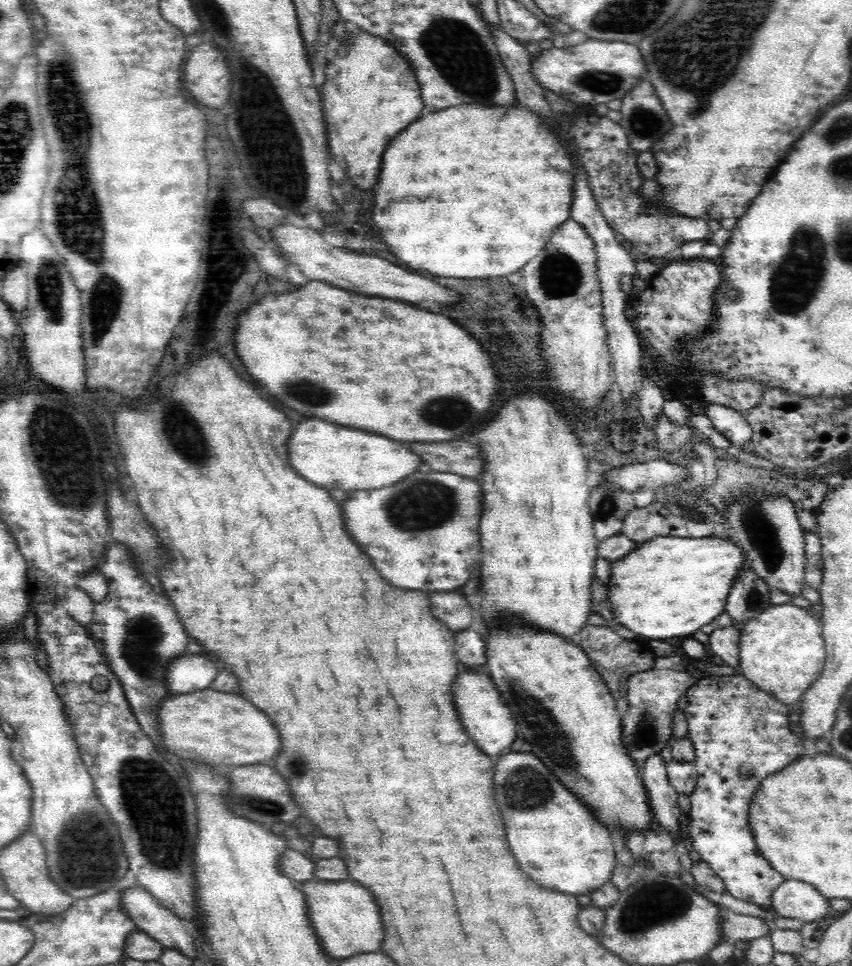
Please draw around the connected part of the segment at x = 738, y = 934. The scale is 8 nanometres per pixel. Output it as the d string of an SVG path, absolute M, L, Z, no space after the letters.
M727 909L724 935L729 944L734 944L737 940L755 940L768 934L770 929L773 928L760 917L736 914Z

